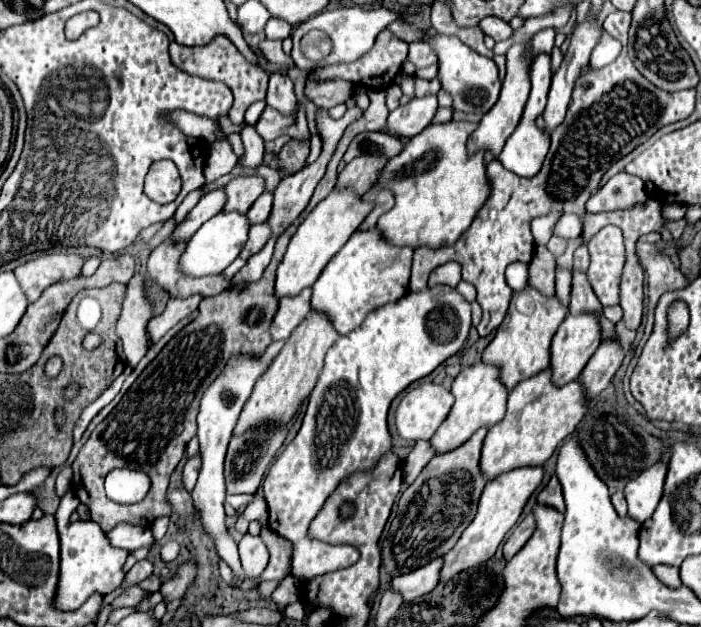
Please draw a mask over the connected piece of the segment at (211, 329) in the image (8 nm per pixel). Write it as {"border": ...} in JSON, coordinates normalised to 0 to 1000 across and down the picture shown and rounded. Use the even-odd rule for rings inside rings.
{"border":[[[429,341],[395,383],[392,389],[392,405],[387,421],[381,424],[375,443],[369,450],[361,453],[350,453],[341,459],[330,459],[324,466],[315,466],[312,472],[301,472],[301,475],[290,475],[284,485],[284,504],[267,517],[252,536],[247,536],[238,552],[227,561],[227,568],[201,593],[201,600],[190,609],[190,616],[178,625],[178,632],[173,635],[173,641],[164,648],[164,654],[133,686],[130,699],[124,702],[124,708],[116,715],[116,721],[110,724],[107,737],[104,737],[104,769],[101,769],[101,781],[104,788],[127,807],[130,813],[130,829],[136,829],[150,848],[158,848],[158,842],[164,842],[164,836],[181,833],[181,836],[204,836],[204,829],[210,829],[213,836],[227,826],[227,823],[241,823],[244,810],[241,801],[235,794],[235,781],[241,772],[241,759],[250,750],[250,743],[255,740],[264,708],[278,695],[281,689],[281,657],[284,657],[284,638],[290,632],[290,625],[295,622],[295,616],[310,603],[310,596],[318,590],[324,571],[330,565],[341,565],[341,561],[355,561],[355,565],[372,565],[375,555],[381,555],[387,549],[387,536],[384,536],[384,517],[395,498],[395,478],[389,469],[389,453],[392,453],[392,431],[395,421],[401,418],[407,396],[415,383],[415,376],[421,373],[424,360],[435,351],[435,344]],[[164,743],[181,743],[181,746],[193,746],[193,750],[204,750],[213,762],[215,762],[215,781],[210,785],[210,791],[187,807],[173,807],[164,804],[161,797],[155,797],[150,791],[147,781],[147,766],[153,759],[153,753]]]}

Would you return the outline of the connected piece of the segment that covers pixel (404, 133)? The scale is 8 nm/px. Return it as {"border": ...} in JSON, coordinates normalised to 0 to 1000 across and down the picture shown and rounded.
{"border":[[[623,153],[589,156],[583,166],[563,172],[552,188],[552,207],[569,220],[589,220],[615,198],[623,175]]]}

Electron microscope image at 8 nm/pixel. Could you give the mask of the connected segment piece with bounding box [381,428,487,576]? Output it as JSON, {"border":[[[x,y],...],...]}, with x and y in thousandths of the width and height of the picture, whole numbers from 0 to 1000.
{"border":[[[686,683],[658,715],[623,724],[601,750],[592,769],[572,788],[566,820],[544,855],[546,906],[555,919],[586,912],[641,880],[680,817],[683,791],[692,778],[692,759],[683,756],[686,708],[695,686]]]}

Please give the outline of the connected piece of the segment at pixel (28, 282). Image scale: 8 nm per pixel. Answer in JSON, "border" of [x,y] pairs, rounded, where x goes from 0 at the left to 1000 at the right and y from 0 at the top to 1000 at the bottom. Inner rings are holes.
{"border":[[[67,405],[33,424],[24,424],[19,434],[39,478],[50,482],[70,453],[107,443],[116,424],[118,424],[118,415],[107,405]]]}

